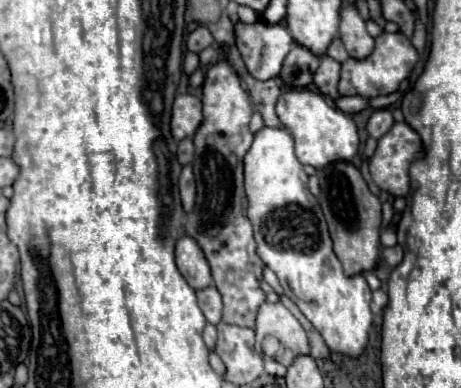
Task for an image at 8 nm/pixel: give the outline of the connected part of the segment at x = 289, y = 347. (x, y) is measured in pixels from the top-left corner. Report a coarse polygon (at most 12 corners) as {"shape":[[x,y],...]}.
{"shape":[[278,301],[264,303],[256,317],[256,349],[264,337],[284,347],[274,359],[290,365],[310,355],[298,319]]}

